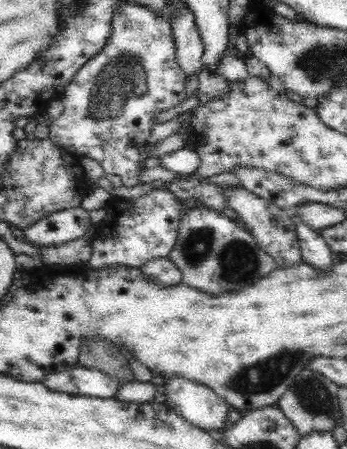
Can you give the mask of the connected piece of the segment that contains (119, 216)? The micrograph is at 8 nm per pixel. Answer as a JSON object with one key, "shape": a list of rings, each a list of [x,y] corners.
{"shape":[[[152,189],[136,198],[109,199],[104,207],[106,215],[90,240],[92,256],[86,265],[104,268],[110,264],[120,264],[141,268],[141,265],[155,257],[168,259],[177,243],[181,216],[189,210],[183,201],[168,192],[168,189]]]}

